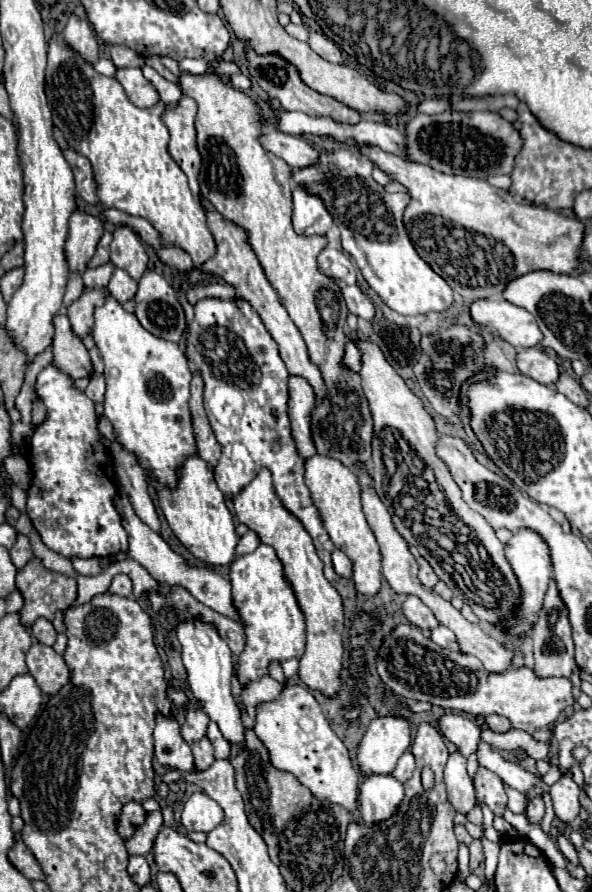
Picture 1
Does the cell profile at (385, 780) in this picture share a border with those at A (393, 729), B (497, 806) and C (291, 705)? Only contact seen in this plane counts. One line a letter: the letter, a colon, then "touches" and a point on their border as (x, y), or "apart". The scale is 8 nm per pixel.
A: touches (377, 773)
B: apart
C: touches (358, 789)

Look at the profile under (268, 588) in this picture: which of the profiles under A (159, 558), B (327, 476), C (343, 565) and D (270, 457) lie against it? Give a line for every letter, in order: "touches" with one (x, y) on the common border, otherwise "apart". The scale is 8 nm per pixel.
A: touches (233, 599)
B: apart
C: apart
D: apart

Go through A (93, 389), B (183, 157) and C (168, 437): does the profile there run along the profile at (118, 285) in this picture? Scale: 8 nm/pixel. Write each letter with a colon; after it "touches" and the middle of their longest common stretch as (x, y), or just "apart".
A: apart
B: apart
C: touches (116, 299)

